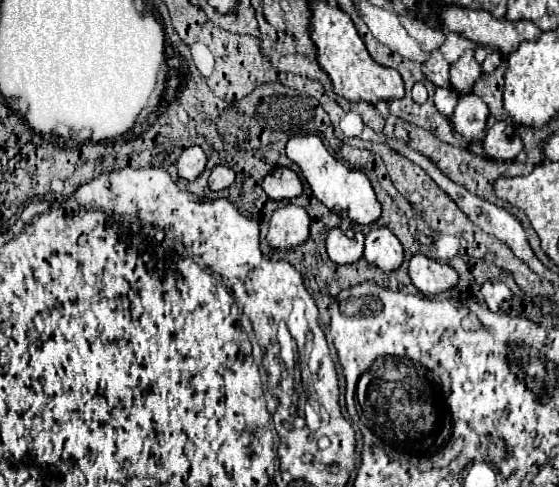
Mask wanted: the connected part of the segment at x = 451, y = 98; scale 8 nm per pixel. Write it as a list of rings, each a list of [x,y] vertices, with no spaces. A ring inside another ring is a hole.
[[[441,87],[435,91],[435,97],[433,97],[437,111],[439,111],[441,115],[445,115],[447,119],[453,117],[453,109],[455,109],[455,105],[457,105],[457,99],[459,99],[459,95],[457,95],[455,91],[441,89]]]

